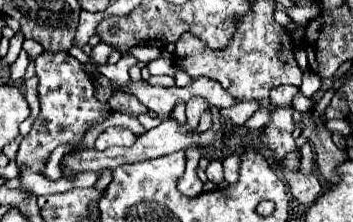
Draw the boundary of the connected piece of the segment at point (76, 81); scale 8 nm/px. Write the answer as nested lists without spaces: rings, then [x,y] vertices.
[[[42,52],[34,60],[34,64],[38,76],[40,116],[36,118],[32,130],[24,136],[16,152],[16,166],[20,172],[42,172],[52,150],[58,146],[70,144],[72,152],[82,150],[86,132],[112,114],[110,104],[96,98],[92,76],[84,70],[84,64],[72,58],[68,52]]]

